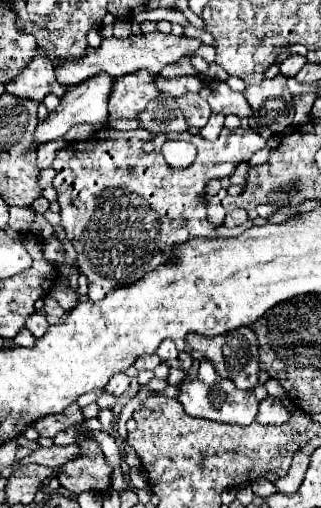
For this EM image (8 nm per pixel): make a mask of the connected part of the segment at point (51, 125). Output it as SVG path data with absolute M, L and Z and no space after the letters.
M99 73L99 75L89 77L89 81L83 81L81 85L73 85L69 89L69 93L61 99L59 107L55 111L51 111L49 117L37 125L35 141L45 143L45 141L61 139L77 123L89 123L89 125L103 127L107 123L107 119L109 119L107 101L109 101L109 95L111 95L111 89L113 89L113 81L115 81L115 77L109 77L107 73Z

